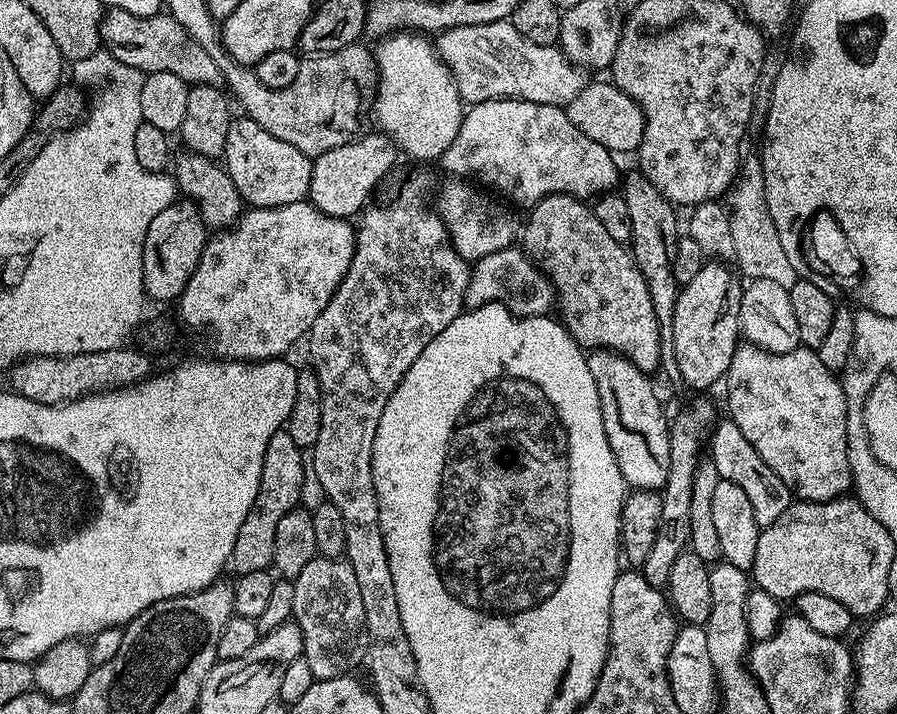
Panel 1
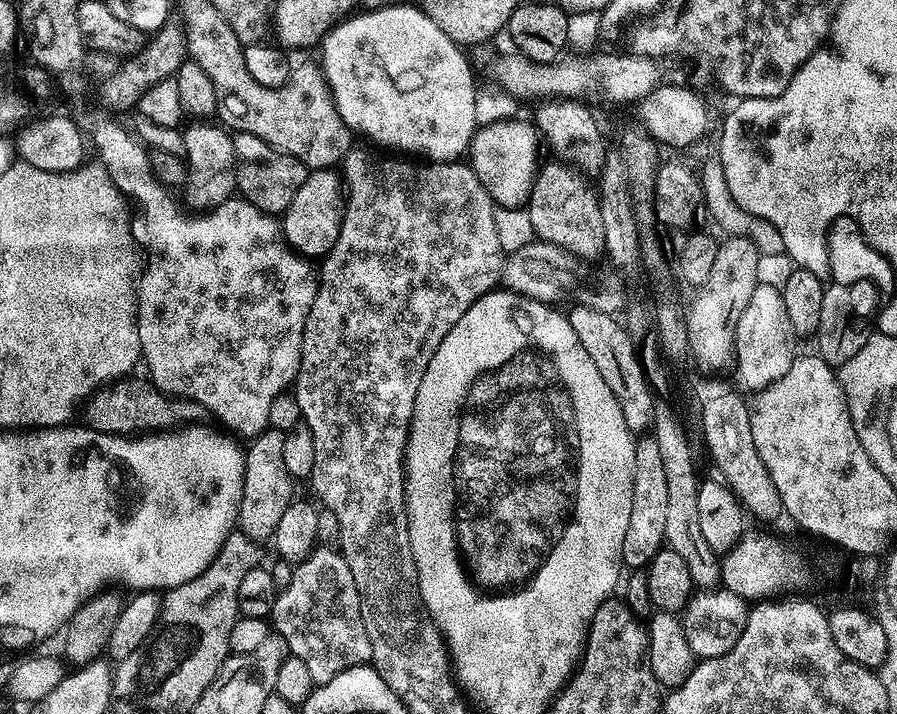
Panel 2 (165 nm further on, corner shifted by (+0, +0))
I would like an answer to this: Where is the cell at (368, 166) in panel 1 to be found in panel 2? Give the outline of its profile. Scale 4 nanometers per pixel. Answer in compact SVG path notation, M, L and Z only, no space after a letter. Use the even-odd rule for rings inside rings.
M317 168L309 171L306 182L302 182L302 186L298 186L298 194L294 194L294 202L290 202L282 214L285 239L305 258L327 256L334 242L338 242L345 203L346 192L341 177L333 169Z

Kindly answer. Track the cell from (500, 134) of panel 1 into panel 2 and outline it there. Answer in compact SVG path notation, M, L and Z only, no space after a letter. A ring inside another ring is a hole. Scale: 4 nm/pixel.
M520 119L494 121L477 127L470 149L470 163L474 174L478 174L478 182L486 186L493 204L506 208L523 209L527 205L538 171L536 151L542 148L542 136L535 123L531 119Z

